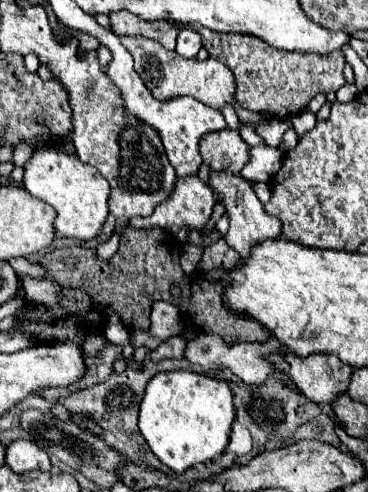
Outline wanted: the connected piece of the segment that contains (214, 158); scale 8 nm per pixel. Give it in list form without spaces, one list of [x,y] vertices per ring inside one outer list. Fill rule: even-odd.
[[[217,130],[201,138],[201,158],[211,170],[227,170],[239,174],[249,160],[249,146],[241,142],[237,130]]]

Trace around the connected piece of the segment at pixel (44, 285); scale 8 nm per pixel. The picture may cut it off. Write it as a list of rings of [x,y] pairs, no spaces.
[[[17,274],[21,278],[21,286],[25,290],[27,302],[39,302],[39,304],[55,304],[59,302],[59,286],[51,280],[35,280],[27,274]]]

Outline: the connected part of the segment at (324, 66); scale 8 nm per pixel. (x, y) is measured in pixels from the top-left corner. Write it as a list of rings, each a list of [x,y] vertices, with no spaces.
[[[189,24],[189,28],[197,28],[197,32],[201,32],[203,48],[209,50],[211,58],[221,60],[231,68],[235,76],[235,98],[247,110],[289,118],[305,110],[317,92],[337,92],[345,84],[345,56],[341,50],[333,50],[329,54],[297,54],[287,50],[273,50],[259,38],[249,38],[249,34],[217,34],[193,24]]]

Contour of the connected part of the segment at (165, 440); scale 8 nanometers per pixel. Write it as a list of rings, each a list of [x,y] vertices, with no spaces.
[[[173,370],[153,376],[139,406],[141,434],[145,436],[153,454],[177,474],[199,462],[221,456],[229,444],[233,420],[235,408],[229,384],[221,378],[191,370]]]

